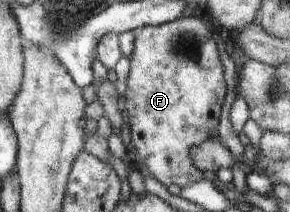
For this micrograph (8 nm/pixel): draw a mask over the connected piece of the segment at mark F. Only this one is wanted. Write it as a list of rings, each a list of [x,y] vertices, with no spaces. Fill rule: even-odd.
[[[182,16],[159,26],[143,27],[135,34],[124,94],[132,145],[132,149],[127,150],[127,159],[136,167],[144,165],[164,187],[178,185],[187,188],[203,179],[204,172],[194,165],[191,150],[210,139],[210,131],[217,129],[227,92],[218,42],[213,33],[216,32],[212,26],[200,17]]]

